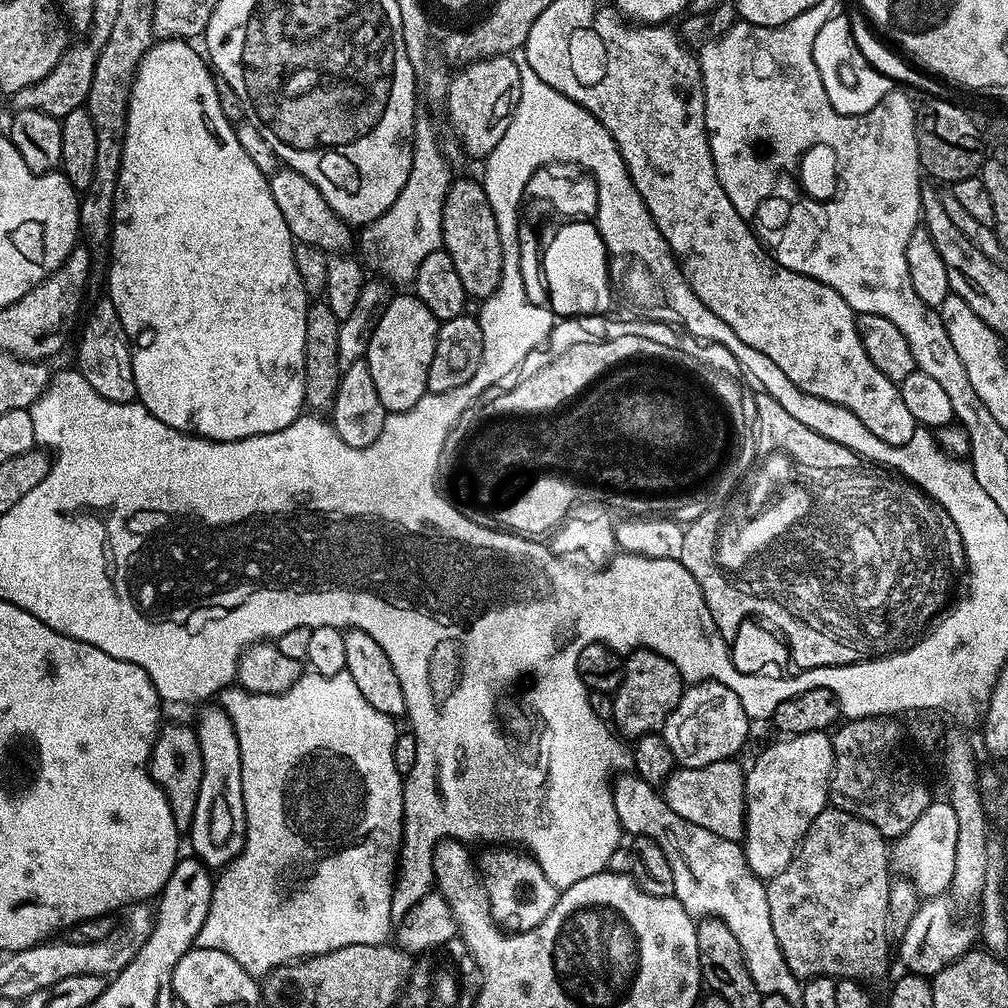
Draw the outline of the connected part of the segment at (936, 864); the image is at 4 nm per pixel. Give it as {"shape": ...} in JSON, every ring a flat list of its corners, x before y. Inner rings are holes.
{"shape":[[933,799,932,804,926,806,926,810,922,810,918,822,914,822,914,826,910,826,910,830,906,830,901,836,895,837,890,848,891,867,907,877,921,897,945,895,950,889,951,878,954,876,957,835,957,819,947,799]]}

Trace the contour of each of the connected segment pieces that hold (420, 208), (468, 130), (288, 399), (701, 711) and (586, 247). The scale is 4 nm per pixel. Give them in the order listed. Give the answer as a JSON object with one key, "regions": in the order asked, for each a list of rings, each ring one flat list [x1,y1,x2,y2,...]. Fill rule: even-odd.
{"regions":[[[418,110,415,114,411,170,402,193,386,213,365,225,361,229,361,236,360,233,358,236,361,252,359,255,363,263,369,269,374,268,378,271,375,273,394,286,413,283,423,259,443,247,442,206,452,181,452,174,440,150,429,114,431,113,426,110]],[[491,56,485,60,475,60,473,64,465,64,457,72,449,82,446,103,448,120,452,123,461,146,470,155,487,158,494,146,498,146,502,134,506,134,506,126,510,126,514,106,518,106,518,66,512,61,511,56]],[[160,40,153,43,152,49,140,60,140,65,136,67,136,76,132,79,132,89,128,95,128,117,126,118,126,130,124,131,124,145,122,146,122,158,120,159,120,172,116,176,116,199,112,201,112,223,110,225,110,245,112,244,112,265,108,268,108,292,107,299,112,301,114,310,122,322,122,330,128,336,128,342,132,350,132,369,134,370,134,386,136,387,136,400,154,414,166,426,170,426,179,432,191,432,198,436,205,436,207,440,217,440,218,442,230,442,231,440,241,440,250,438,258,434,274,434,290,422,294,422,305,411,304,403,304,371,306,370,306,314,310,297,302,286,302,278,298,278,298,266,294,266,294,241,292,232,286,226,286,218,282,218,282,210,278,210,278,202,274,202,274,194,270,194,268,185,269,177,264,175,258,166,254,166,254,161,250,159,250,154,242,150,242,142,238,142,236,129,233,121,222,114,222,102,218,102,218,90,216,89,217,77,213,69,206,63,205,57,200,56,192,49,193,45,187,40]],[[713,680,685,687,678,706,666,718,662,735,670,754,681,768,701,768,710,762,722,762,739,757,748,740,750,721,738,694]],[[593,221,571,225,561,223,543,247,542,274,546,282,550,310,555,317,592,316,604,313,614,301,610,261,601,232]]]}

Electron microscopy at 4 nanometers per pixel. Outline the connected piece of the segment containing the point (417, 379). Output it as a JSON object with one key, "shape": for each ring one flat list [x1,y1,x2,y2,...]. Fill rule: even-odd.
{"shape":[[415,294,408,296,393,295,378,330,370,338,368,347,368,369,374,386,378,389,378,398,385,413,405,412,414,406,428,392,430,362,434,362,434,346,438,338,440,324,426,310,426,306]]}

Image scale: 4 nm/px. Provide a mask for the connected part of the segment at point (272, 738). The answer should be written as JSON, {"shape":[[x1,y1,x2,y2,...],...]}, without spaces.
{"shape":[[346,670,333,676,320,676,316,672,309,671,307,674,301,675,300,679,294,682,294,686,290,686,286,691,279,692,278,694,258,694,257,692,248,692,245,688,239,686,229,686,220,693,218,704,224,710,225,714,229,716,230,722,233,723,234,730,238,734,238,750,242,754,242,798,246,806,246,826,244,827,246,842,244,843,244,849,232,859,231,864,215,877,210,910,206,914,206,922,202,922,202,930,198,930,195,947,222,950,222,954,230,954,230,958,234,958,234,962,238,962,238,966,245,968,252,976,263,978,268,973,273,972,274,969,281,968,283,964,306,960,309,956,326,954,327,952,333,952,339,948,354,946,355,944,385,943,394,932,394,921,390,914,390,906,392,905,392,888,396,885,396,873,400,863,400,844,404,841,405,777,401,776,398,766,394,766,394,742,398,735,398,727,396,728,397,721,393,717,374,710,374,706,370,706,370,702,366,702,366,698,362,698,362,693,358,690,358,685,354,682,354,678,350,678,350,674]]}

